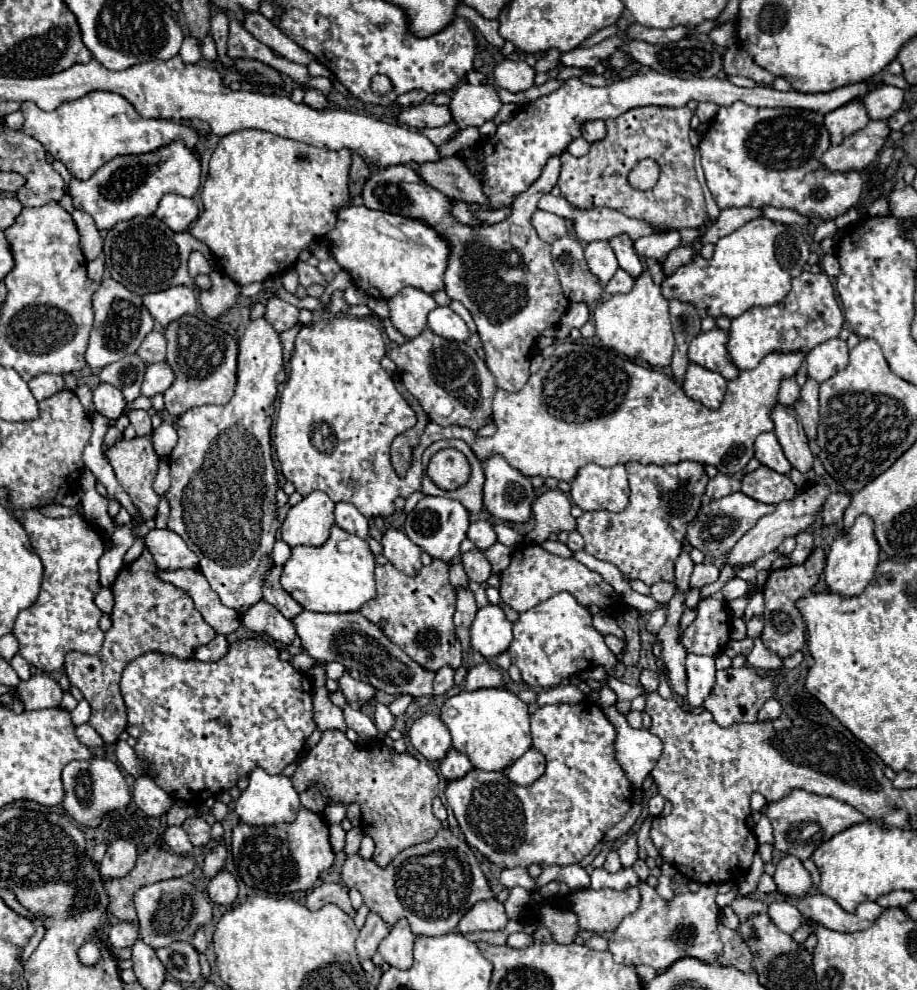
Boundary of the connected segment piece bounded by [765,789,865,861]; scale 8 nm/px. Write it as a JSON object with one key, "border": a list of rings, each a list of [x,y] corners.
{"border":[[[793,789],[789,795],[785,795],[779,801],[767,803],[767,813],[765,813],[773,825],[773,849],[785,853],[785,855],[797,855],[803,861],[813,855],[813,851],[829,841],[835,833],[865,821],[861,813],[857,813],[851,805],[845,805],[833,797],[821,797],[807,793],[803,789]]]}

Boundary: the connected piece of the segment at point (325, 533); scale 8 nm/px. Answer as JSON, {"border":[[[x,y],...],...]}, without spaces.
{"border":[[[313,491],[293,505],[283,521],[281,537],[287,545],[323,545],[329,537],[329,529],[335,523],[333,519],[335,503],[327,493]]]}

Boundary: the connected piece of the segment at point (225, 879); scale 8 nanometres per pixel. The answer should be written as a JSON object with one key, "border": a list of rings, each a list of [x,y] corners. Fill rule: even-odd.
{"border":[[[221,869],[215,877],[211,877],[207,891],[211,901],[219,905],[231,905],[237,899],[237,879],[227,869]]]}

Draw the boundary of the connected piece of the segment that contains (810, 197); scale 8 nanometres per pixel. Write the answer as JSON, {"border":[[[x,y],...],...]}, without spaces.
{"border":[[[743,101],[719,107],[719,113],[699,143],[707,187],[719,209],[771,205],[793,209],[815,223],[847,213],[863,195],[859,171],[829,171],[821,163],[829,147],[831,141],[821,113],[751,107]]]}

